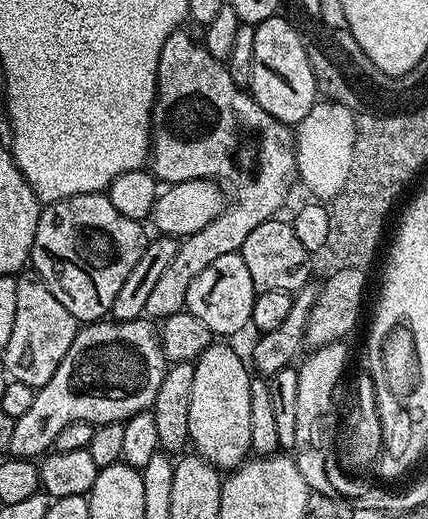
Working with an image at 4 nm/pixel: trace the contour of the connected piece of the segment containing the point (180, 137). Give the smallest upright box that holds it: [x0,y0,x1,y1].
[143,30,297,322]

